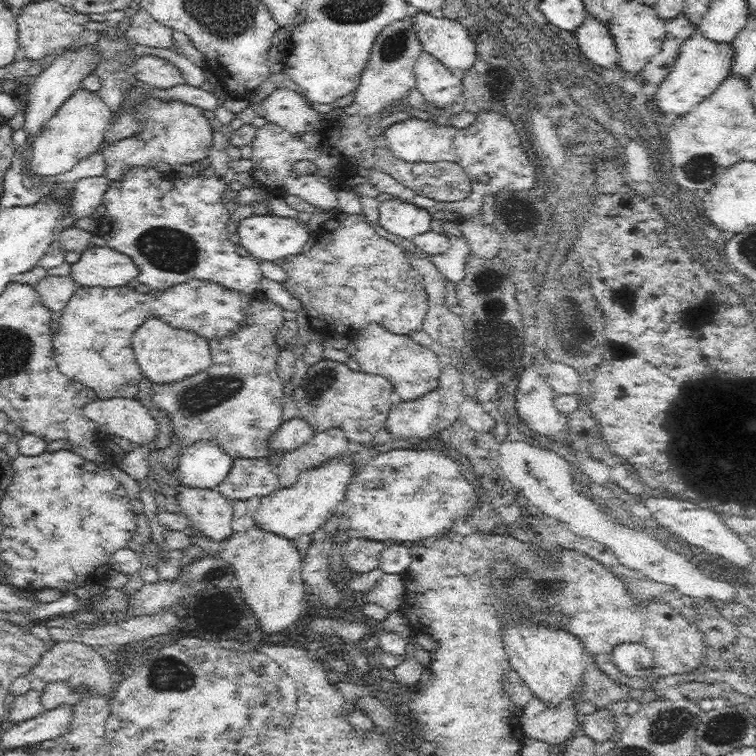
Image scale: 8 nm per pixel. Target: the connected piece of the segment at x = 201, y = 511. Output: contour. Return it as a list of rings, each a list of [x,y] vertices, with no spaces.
[[[180,482],[175,488],[176,494],[174,497],[177,499],[181,512],[186,514],[192,527],[210,537],[213,540],[223,541],[226,540],[234,531],[231,527],[233,519],[232,501],[220,493],[217,489],[209,488],[196,488],[184,485]]]

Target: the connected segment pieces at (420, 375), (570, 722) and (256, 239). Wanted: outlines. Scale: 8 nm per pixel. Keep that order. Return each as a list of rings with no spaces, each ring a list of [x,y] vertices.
[[[376,323],[363,327],[362,333],[353,342],[357,348],[355,358],[361,370],[366,374],[388,378],[393,390],[398,392],[403,401],[419,399],[438,386],[441,369],[438,368],[438,354],[433,348],[416,344],[407,335],[388,332],[381,324]]]
[[[532,696],[519,716],[520,730],[526,739],[562,746],[573,733],[581,730],[574,705],[571,697],[568,697],[556,708],[550,708],[537,696]]]
[[[270,212],[240,219],[237,227],[241,250],[252,258],[273,262],[301,253],[311,243],[305,217],[280,217]]]

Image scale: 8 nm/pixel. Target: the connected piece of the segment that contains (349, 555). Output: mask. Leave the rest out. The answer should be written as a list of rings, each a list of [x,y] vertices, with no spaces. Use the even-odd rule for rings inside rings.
[[[350,537],[343,545],[342,558],[353,572],[364,574],[374,569],[379,570],[379,558],[385,548],[384,541]]]

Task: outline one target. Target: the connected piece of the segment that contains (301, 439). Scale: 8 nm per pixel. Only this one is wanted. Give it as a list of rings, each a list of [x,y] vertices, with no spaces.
[[[299,416],[284,421],[269,438],[269,452],[280,454],[304,446],[314,435],[315,430]]]

